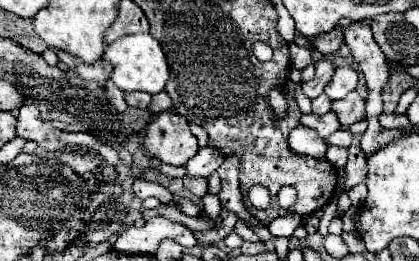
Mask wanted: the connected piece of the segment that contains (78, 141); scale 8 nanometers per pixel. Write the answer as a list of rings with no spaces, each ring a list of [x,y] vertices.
[[[24,104],[20,108],[16,136],[24,138],[24,140],[32,140],[32,142],[38,144],[38,148],[50,150],[50,152],[64,150],[66,146],[94,148],[108,164],[112,164],[112,166],[118,164],[118,154],[116,154],[114,148],[100,144],[90,134],[70,134],[70,132],[58,130],[52,122],[44,122],[40,118],[40,112],[38,112],[38,108],[34,104]]]

